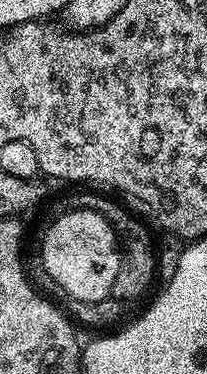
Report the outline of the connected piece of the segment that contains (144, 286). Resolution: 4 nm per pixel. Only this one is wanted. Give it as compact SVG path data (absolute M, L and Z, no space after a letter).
M71 188L68 190L71 190L68 194L59 194L56 198L48 200L48 219L60 218L62 214L68 214L71 210L92 210L101 215L102 218L106 218L121 243L117 280L113 280L111 297L124 304L137 301L150 288L151 281L155 278L155 250L151 247L150 234L152 231L136 215L132 214L122 201L116 200L106 193L96 192L91 188Z

